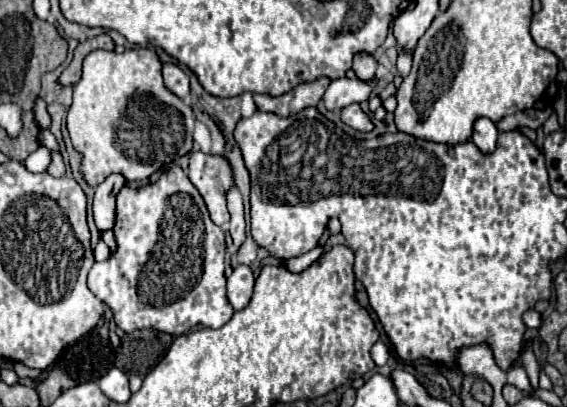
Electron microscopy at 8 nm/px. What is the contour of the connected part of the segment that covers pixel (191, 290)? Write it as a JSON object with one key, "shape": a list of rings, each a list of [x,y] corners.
{"shape":[[[180,165],[164,171],[156,183],[142,187],[132,187],[126,183],[122,187],[116,197],[114,235],[118,249],[112,259],[102,263],[102,267],[90,269],[88,287],[112,309],[114,321],[122,331],[130,333],[134,329],[152,327],[170,335],[182,335],[198,325],[216,329],[230,321],[234,309],[226,299],[224,231],[216,223],[212,223],[202,195],[190,183]]]}

